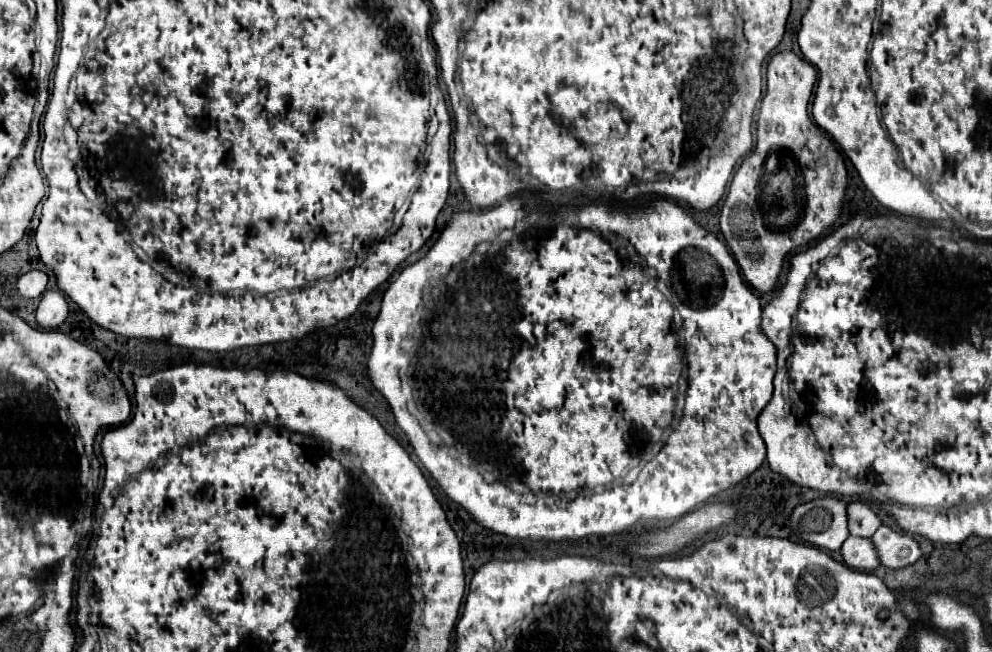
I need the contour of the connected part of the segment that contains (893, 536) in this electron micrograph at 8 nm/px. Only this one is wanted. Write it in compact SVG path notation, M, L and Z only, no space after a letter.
M881 525L875 535L871 537L873 547L877 547L877 559L881 561L883 567L891 567L891 569L901 569L907 565L913 565L919 557L919 545L913 537L903 535L887 525Z

